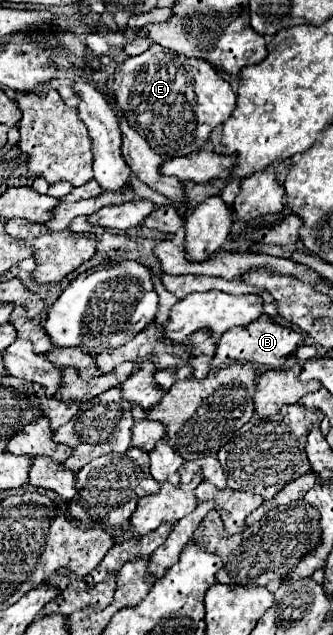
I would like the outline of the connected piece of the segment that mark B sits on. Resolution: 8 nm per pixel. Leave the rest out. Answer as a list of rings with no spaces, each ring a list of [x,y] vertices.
[[[263,314],[261,318],[257,318],[249,326],[231,328],[219,338],[213,366],[225,368],[225,366],[233,364],[235,360],[249,360],[249,362],[257,362],[257,364],[267,364],[271,368],[281,368],[285,364],[287,356],[293,354],[297,350],[297,346],[301,346],[301,340],[303,340],[303,334],[299,334],[291,326],[279,324],[279,322],[271,320],[267,314]]]

